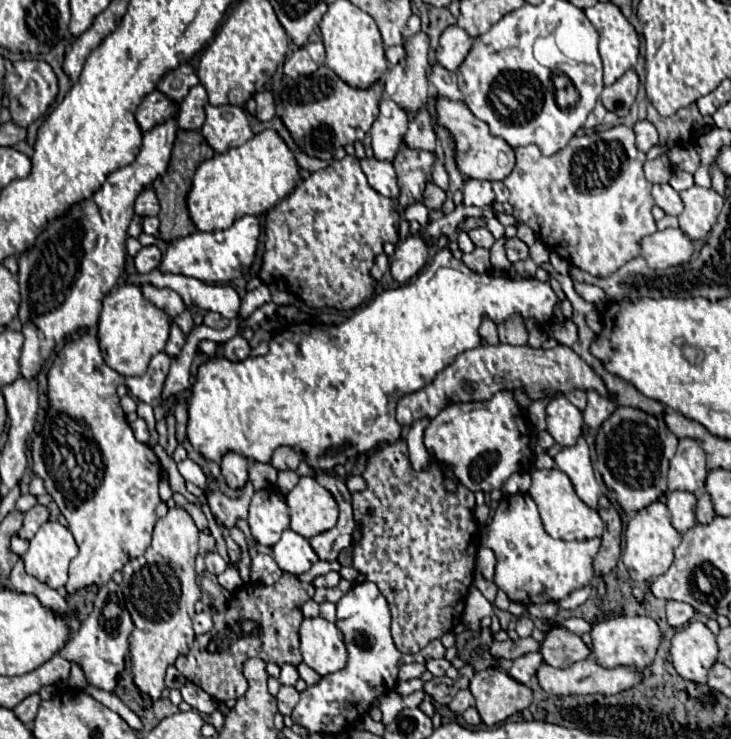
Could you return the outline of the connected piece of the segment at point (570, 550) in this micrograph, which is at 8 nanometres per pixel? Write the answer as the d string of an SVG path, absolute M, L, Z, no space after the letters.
M515 494L499 502L487 536L483 538L483 546L495 552L497 566L493 582L497 588L501 588L511 602L529 606L551 600L559 602L573 590L589 584L593 578L593 556L597 554L601 540L593 538L585 542L565 542L551 538L541 524L541 516L533 498L529 494Z

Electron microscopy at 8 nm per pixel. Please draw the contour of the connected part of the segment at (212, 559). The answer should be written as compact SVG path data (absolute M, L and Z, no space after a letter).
M207 554L205 556L205 564L207 564L207 570L211 574L221 574L227 568L227 562L219 554Z

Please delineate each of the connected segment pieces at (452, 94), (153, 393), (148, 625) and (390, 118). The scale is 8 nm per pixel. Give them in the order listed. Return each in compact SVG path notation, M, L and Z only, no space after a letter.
M435 64L429 70L429 80L437 88L439 96L449 98L449 100L463 100L461 90L457 88L457 76L455 76L455 72L449 72L441 64Z
M159 352L151 358L149 368L143 376L125 378L125 386L129 388L129 394L145 404L153 404L159 400L165 378L169 372L169 356L165 352Z
M179 506L171 508L167 516L157 520L149 550L131 562L133 574L125 576L123 582L125 606L135 626L129 636L133 682L151 700L161 698L167 666L175 664L177 656L187 654L195 640L191 620L195 614L193 606L201 598L195 574L197 538L199 530L191 516Z
M383 96L379 110L381 112L371 126L373 152L379 160L393 160L393 156L397 154L397 148L403 142L403 136L407 132L409 116L399 104L389 100L387 96Z

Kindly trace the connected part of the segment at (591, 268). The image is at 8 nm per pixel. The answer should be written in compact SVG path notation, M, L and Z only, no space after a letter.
M613 126L609 130L575 134L571 142L553 156L543 156L537 144L515 148L517 164L513 172L503 180L509 188L509 204L513 206L513 218L523 226L529 226L535 236L553 252L559 252L565 260L583 272L597 278L609 278L617 268L639 256L639 242L643 236L653 234L655 220L651 214L653 198L651 184L643 176L645 154L635 146L635 132L627 126Z

